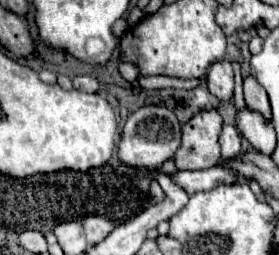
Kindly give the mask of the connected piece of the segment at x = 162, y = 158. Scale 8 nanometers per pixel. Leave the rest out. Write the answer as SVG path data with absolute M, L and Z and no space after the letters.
M146 106L128 116L118 144L118 158L120 162L138 168L160 168L168 158L176 154L178 148L180 124L176 120L176 114L166 106Z

